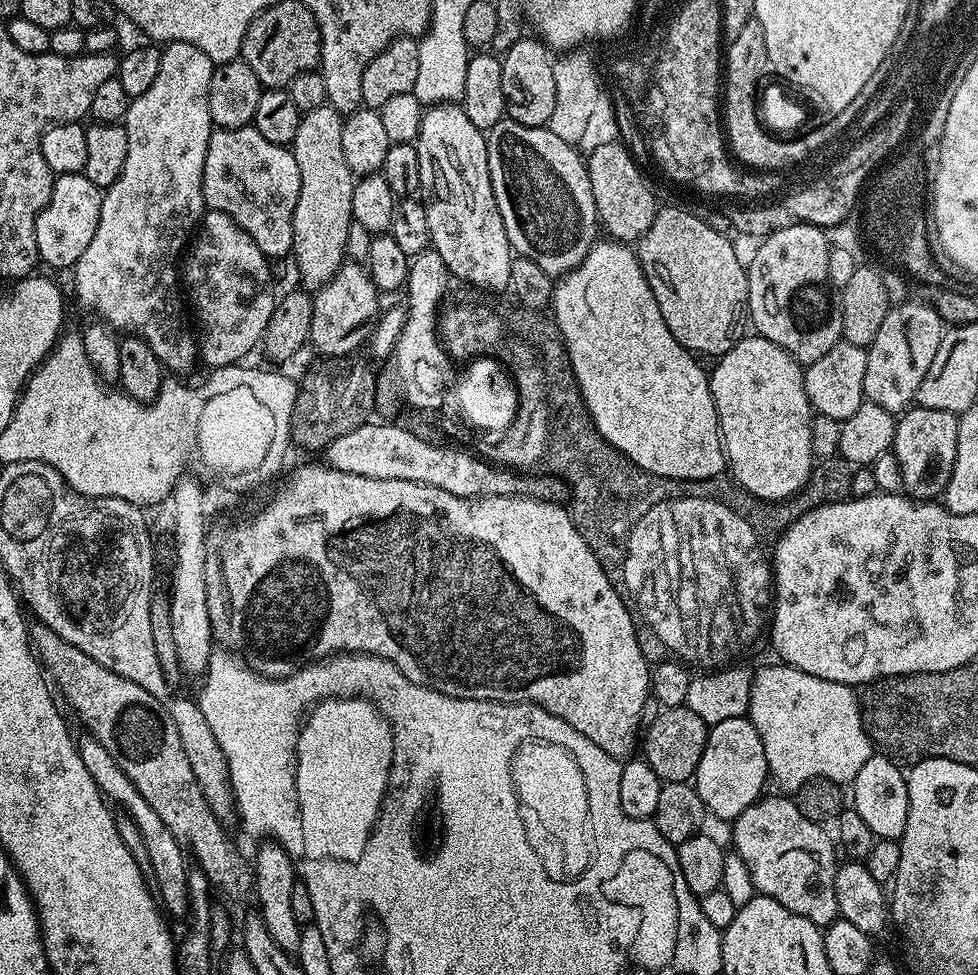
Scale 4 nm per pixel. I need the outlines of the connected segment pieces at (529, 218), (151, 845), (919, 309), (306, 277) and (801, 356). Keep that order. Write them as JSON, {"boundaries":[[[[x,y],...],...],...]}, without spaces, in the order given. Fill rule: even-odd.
{"boundaries":[[[[507,118],[487,129],[486,139],[490,182],[513,253],[538,262],[549,274],[578,267],[598,238],[585,157],[562,142],[551,128],[522,126]]],[[[84,734],[84,737],[79,737],[78,747],[82,766],[86,766],[86,770],[90,770],[101,793],[113,805],[118,804],[116,806],[127,813],[134,822],[134,826],[138,826],[138,830],[142,833],[142,838],[146,841],[146,854],[150,854],[150,866],[152,867],[150,876],[154,884],[154,879],[156,879],[155,887],[158,889],[163,911],[169,917],[187,917],[189,915],[187,882],[190,879],[190,873],[188,873],[187,866],[184,865],[186,852],[178,842],[178,838],[174,838],[174,834],[170,834],[170,826],[166,826],[166,822],[162,822],[162,818],[158,818],[157,812],[150,807],[150,802],[146,802],[146,798],[142,798],[142,794],[138,794],[138,786],[134,786],[134,782],[130,782],[130,778],[126,778],[122,766],[118,766],[118,762],[112,757],[110,750],[106,750],[106,746],[102,746],[102,742],[96,740],[91,734]]],[[[905,299],[903,302],[892,304],[888,313],[882,319],[874,340],[867,348],[866,382],[864,395],[867,403],[877,404],[887,412],[900,414],[915,401],[918,386],[922,386],[922,378],[926,378],[926,370],[930,370],[930,362],[934,362],[934,354],[938,354],[938,346],[942,342],[946,324],[940,319],[931,303],[923,304],[920,300]]],[[[325,102],[320,107],[303,113],[298,126],[298,134],[294,134],[290,145],[300,171],[300,189],[298,190],[298,206],[294,206],[294,222],[292,223],[291,259],[296,259],[296,268],[300,271],[300,280],[305,289],[321,288],[325,281],[336,273],[345,259],[344,243],[352,218],[352,185],[354,173],[346,166],[346,157],[342,154],[342,126],[344,121],[341,113],[332,109]]],[[[791,224],[785,228],[776,228],[759,241],[756,253],[746,264],[746,281],[748,284],[748,311],[746,313],[755,331],[786,350],[802,366],[818,362],[830,346],[842,338],[842,309],[837,297],[832,292],[828,279],[828,253],[830,243],[825,229],[814,224]]]]}

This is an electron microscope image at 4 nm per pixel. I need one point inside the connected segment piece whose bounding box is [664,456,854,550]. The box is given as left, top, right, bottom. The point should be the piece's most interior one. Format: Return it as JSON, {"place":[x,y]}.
{"place":[830,480]}

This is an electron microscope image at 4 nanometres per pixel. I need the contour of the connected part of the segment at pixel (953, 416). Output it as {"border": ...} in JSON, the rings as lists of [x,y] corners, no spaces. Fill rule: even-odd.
{"border":[[[909,407],[896,421],[890,451],[902,466],[903,491],[914,500],[935,501],[950,482],[950,474],[954,470],[954,458],[958,454],[957,413]]]}

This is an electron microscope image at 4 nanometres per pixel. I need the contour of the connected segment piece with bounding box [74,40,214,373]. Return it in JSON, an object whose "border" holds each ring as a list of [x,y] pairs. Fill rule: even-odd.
{"border":[[[177,40],[163,45],[158,78],[154,78],[146,94],[131,97],[128,112],[122,121],[128,135],[126,162],[122,166],[122,174],[104,192],[98,230],[94,230],[94,239],[90,241],[90,246],[86,246],[86,254],[78,258],[74,269],[76,296],[81,306],[101,312],[104,315],[101,317],[113,329],[125,328],[125,333],[140,336],[148,343],[150,350],[158,354],[169,373],[188,372],[192,363],[198,360],[198,340],[193,329],[192,332],[188,329],[188,316],[184,313],[186,300],[182,295],[178,265],[206,211],[202,178],[206,150],[214,131],[208,109],[213,67],[212,59],[198,50],[198,46]]]}

